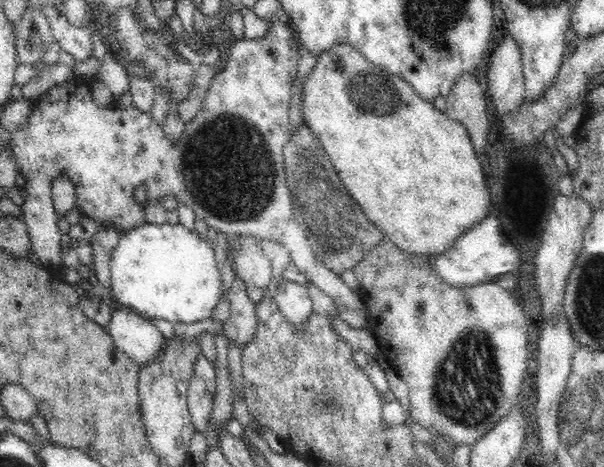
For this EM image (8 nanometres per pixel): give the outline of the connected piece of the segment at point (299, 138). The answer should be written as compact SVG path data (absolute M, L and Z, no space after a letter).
M304 121L296 133L289 133L282 151L295 218L304 230L317 260L337 277L341 277L344 271L356 268L363 255L378 245L384 233L368 219L360 204L351 196L320 138Z

